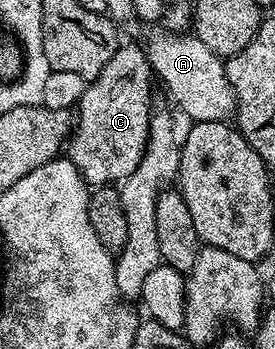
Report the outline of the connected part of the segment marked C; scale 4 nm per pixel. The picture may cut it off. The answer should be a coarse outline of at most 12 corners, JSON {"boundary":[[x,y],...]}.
{"boundary":[[123,44],[87,84],[64,149],[117,186],[150,138],[152,70]]}

